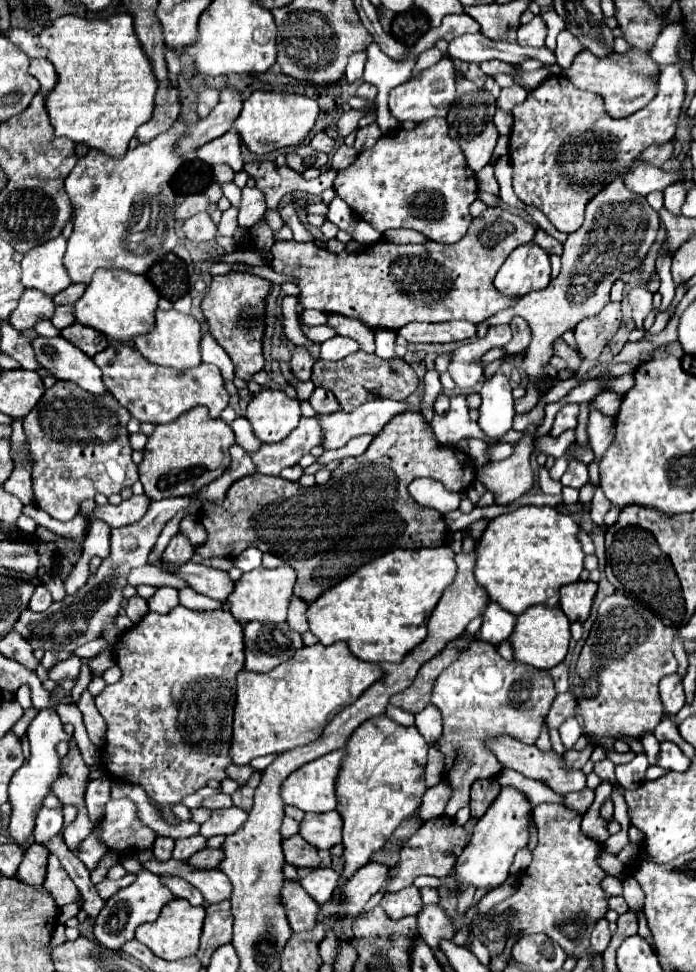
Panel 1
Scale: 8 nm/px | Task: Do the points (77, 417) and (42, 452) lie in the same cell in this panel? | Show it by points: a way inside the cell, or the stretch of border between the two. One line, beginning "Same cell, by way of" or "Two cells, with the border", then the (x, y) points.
Same cell, by way of (51, 427)

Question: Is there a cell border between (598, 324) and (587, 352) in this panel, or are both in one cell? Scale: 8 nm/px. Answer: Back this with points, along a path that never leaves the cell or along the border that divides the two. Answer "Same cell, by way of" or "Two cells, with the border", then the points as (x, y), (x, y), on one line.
Same cell, by way of (591, 342)

